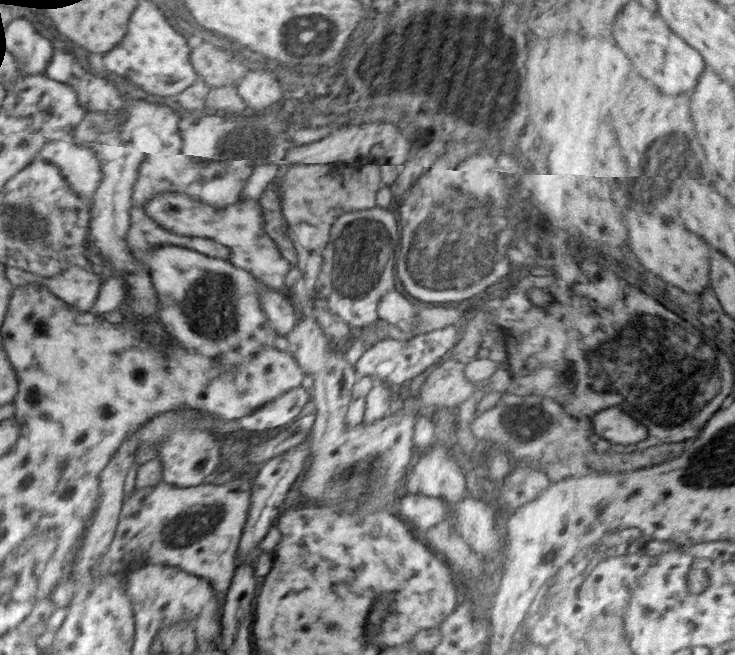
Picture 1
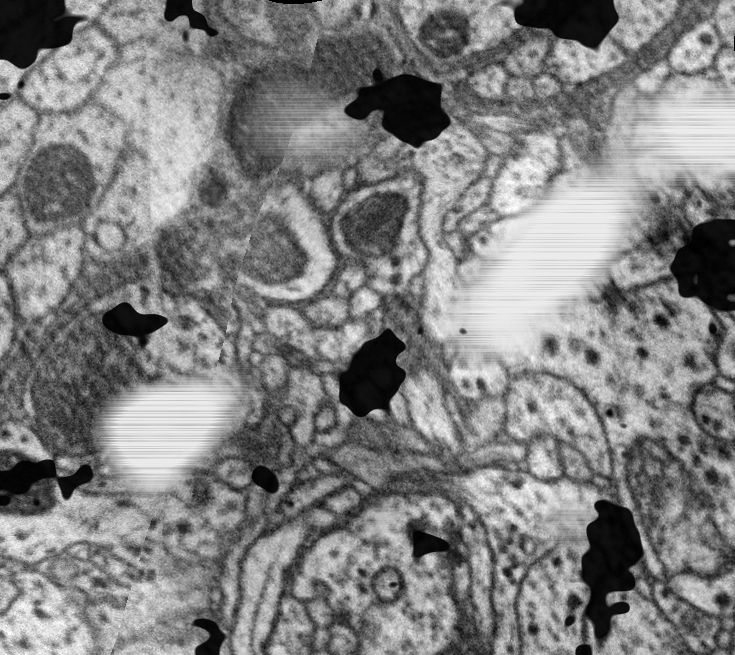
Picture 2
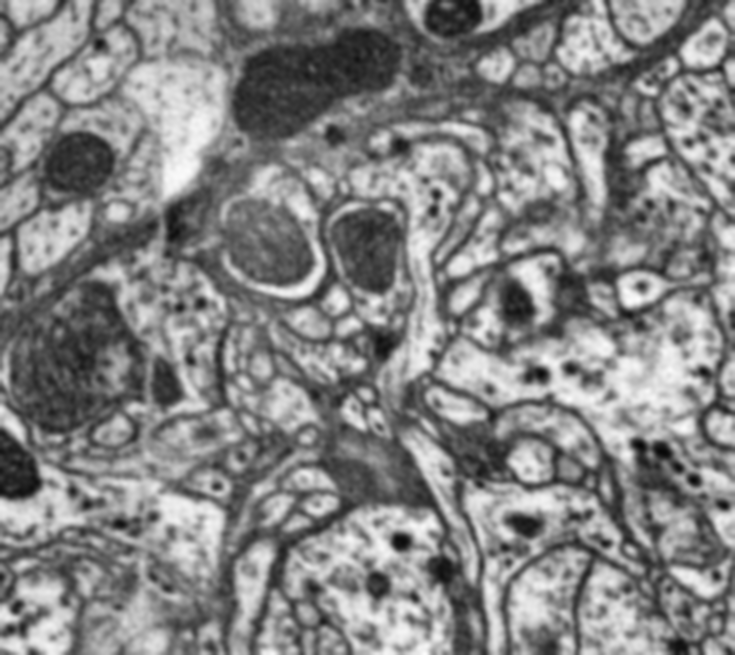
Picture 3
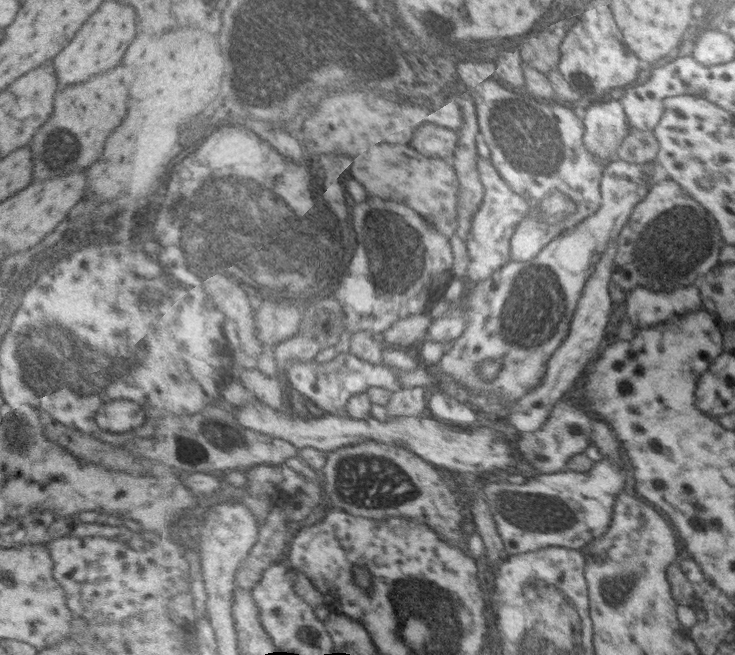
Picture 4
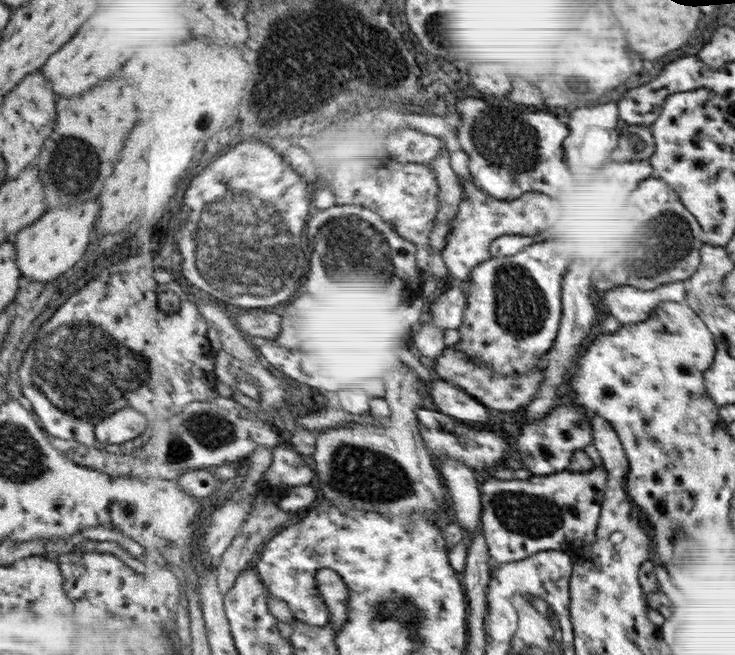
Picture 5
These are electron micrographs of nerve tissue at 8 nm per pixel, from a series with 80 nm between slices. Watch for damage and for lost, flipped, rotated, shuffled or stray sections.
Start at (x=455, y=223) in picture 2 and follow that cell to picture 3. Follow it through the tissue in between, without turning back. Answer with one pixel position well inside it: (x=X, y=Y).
(x=468, y=214)

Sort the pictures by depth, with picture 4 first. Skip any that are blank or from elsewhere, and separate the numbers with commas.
4, 5, 1, 3, 2

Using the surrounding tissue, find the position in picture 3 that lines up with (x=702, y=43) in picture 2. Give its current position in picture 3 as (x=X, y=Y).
(x=708, y=45)

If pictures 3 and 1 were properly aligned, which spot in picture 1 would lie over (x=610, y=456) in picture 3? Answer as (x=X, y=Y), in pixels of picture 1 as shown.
(x=111, y=467)

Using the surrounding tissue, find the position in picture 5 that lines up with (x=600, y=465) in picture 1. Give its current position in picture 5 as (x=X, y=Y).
(x=137, y=465)

